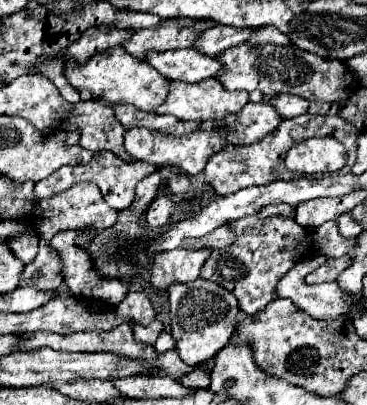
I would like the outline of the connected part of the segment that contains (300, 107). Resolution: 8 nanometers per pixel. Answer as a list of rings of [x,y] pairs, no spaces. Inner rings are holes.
[[[267,94],[261,100],[263,104],[269,104],[281,114],[281,118],[297,118],[309,110],[309,102],[305,98],[297,98],[293,94],[277,94],[277,98],[267,98]]]

